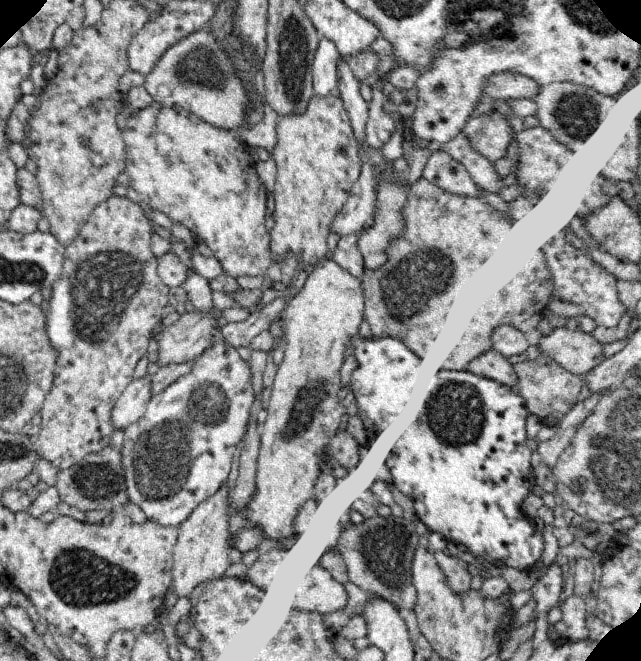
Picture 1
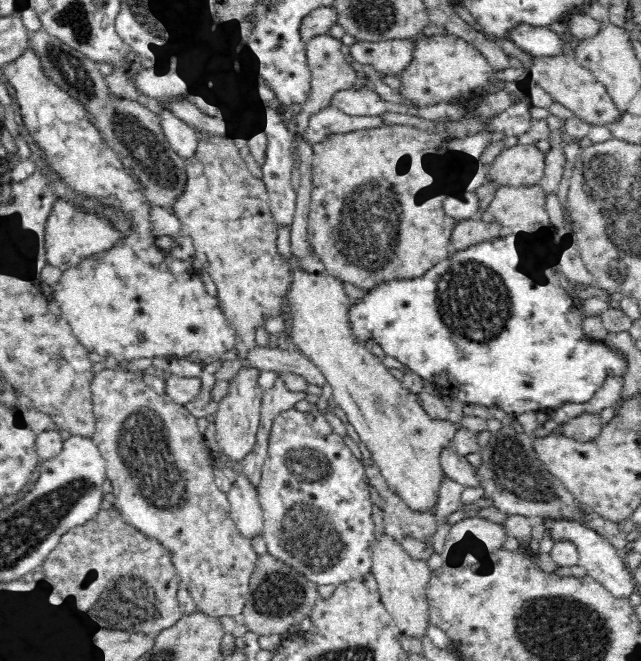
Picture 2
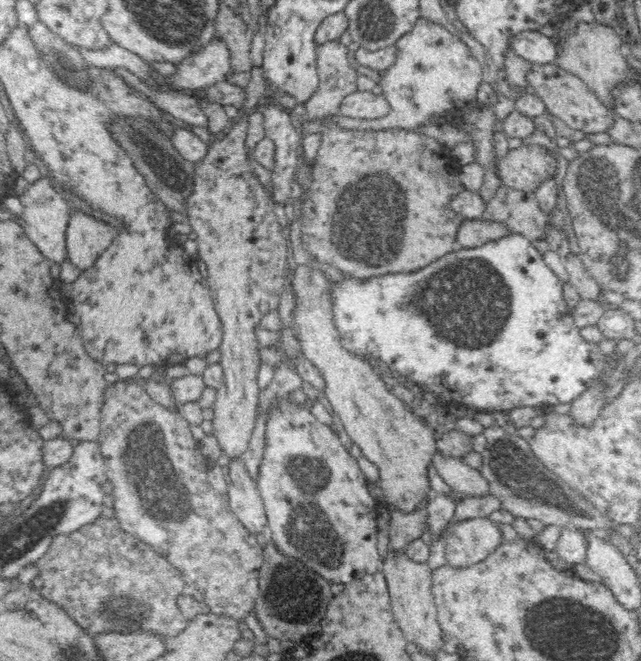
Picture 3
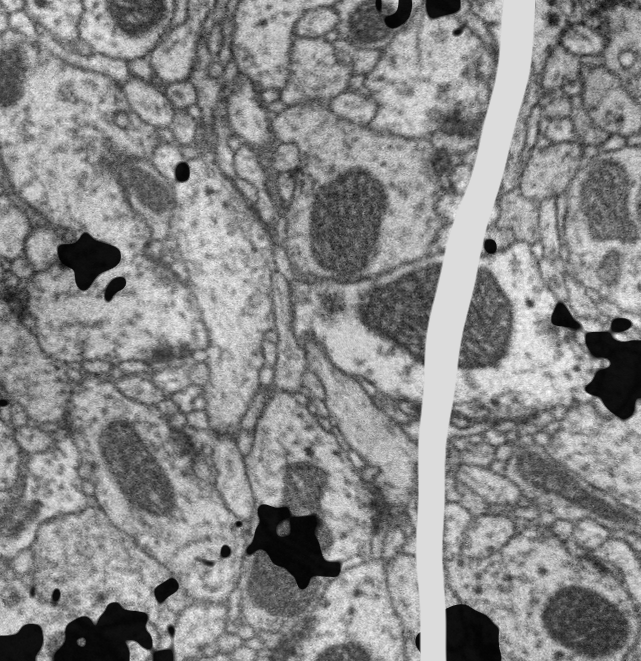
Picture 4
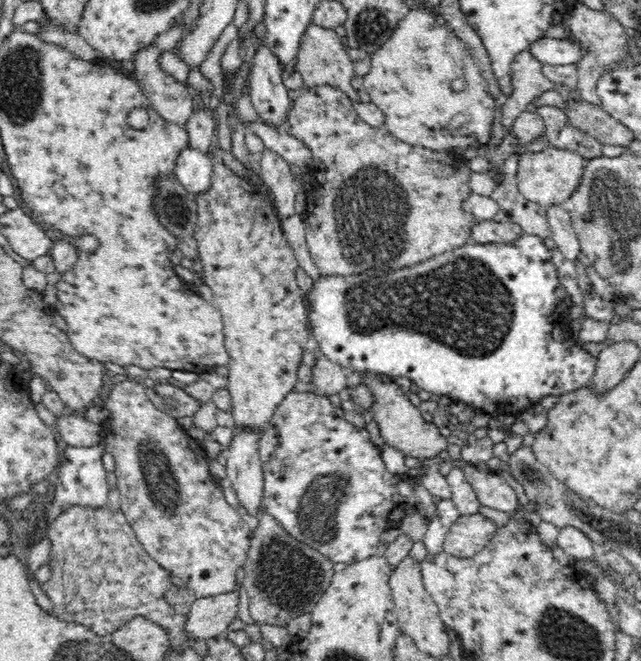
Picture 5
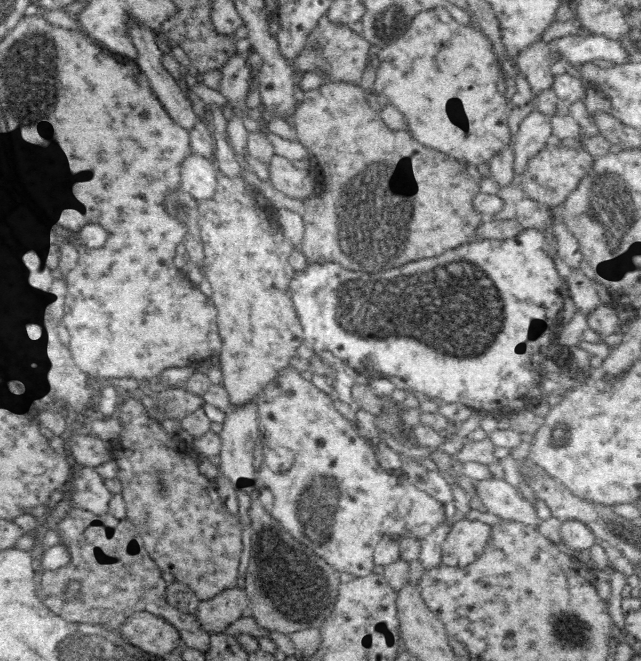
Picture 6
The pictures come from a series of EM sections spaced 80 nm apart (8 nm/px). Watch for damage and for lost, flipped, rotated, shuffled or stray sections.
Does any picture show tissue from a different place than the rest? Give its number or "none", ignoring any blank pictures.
none

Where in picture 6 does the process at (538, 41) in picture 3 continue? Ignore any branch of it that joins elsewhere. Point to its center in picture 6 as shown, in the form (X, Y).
(579, 49)

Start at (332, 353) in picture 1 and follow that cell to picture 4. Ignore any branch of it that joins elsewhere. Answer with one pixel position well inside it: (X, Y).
(379, 440)

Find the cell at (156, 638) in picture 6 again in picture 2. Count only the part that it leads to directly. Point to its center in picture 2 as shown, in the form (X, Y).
(116, 652)

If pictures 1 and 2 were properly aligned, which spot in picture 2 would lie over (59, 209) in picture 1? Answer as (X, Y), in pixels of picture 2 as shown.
(62, 414)

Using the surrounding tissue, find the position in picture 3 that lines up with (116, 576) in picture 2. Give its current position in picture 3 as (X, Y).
(113, 580)

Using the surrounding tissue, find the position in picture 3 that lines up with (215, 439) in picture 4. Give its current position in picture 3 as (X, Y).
(226, 451)

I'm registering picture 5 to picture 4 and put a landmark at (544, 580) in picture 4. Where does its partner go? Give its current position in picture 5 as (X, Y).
(525, 590)

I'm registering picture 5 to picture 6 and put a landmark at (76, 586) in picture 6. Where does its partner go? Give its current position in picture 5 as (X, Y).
(73, 592)

